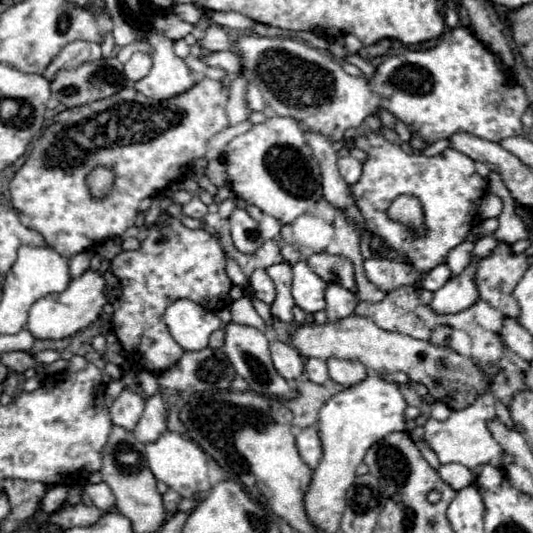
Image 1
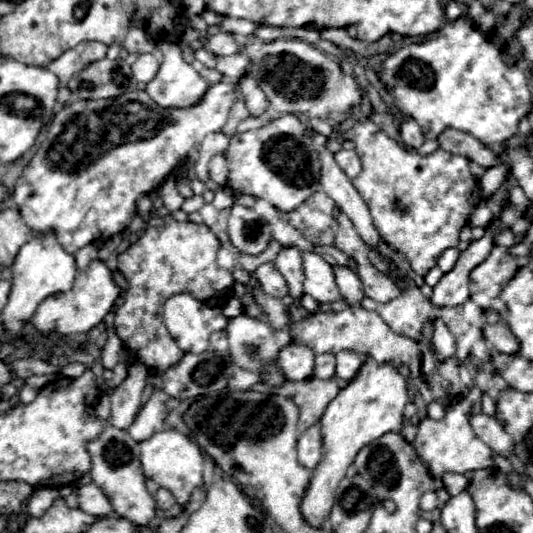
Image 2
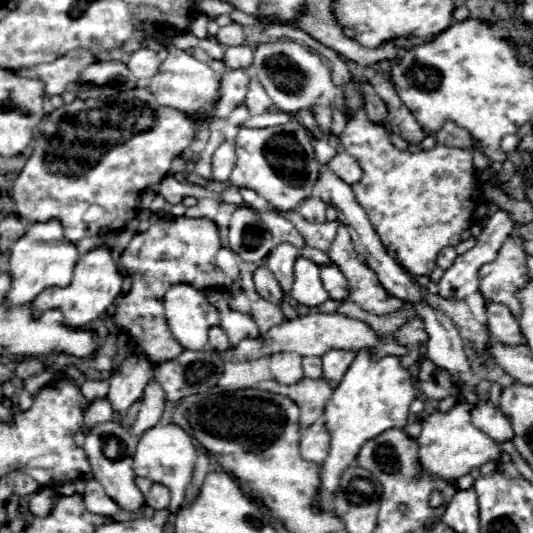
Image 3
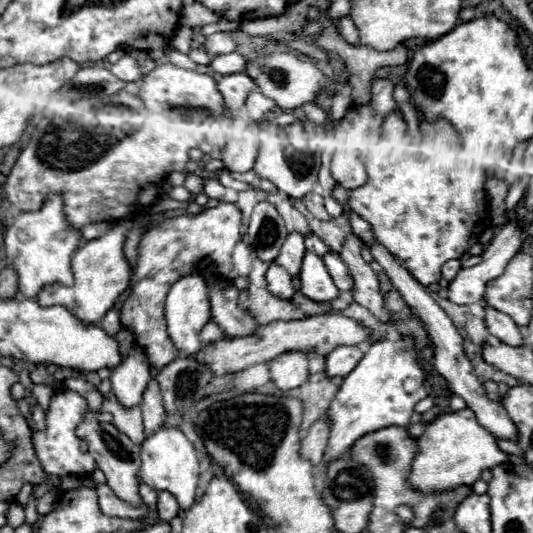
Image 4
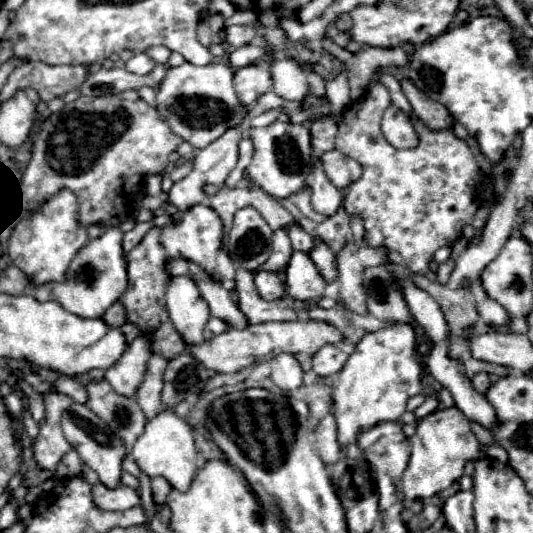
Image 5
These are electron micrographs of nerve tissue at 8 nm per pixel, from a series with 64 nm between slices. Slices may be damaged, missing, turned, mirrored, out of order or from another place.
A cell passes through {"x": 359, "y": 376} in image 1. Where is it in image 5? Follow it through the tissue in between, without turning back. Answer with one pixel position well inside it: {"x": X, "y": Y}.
{"x": 329, "y": 360}

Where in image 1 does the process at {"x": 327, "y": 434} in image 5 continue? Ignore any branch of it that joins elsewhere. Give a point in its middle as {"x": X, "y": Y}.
{"x": 309, "y": 444}

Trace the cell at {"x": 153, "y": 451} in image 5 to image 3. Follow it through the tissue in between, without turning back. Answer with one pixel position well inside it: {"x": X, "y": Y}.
{"x": 165, "y": 455}

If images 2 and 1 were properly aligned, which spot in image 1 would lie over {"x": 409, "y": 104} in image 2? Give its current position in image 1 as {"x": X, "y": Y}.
{"x": 411, "y": 108}

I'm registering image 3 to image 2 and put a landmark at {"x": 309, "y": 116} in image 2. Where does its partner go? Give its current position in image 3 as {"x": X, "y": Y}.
{"x": 306, "y": 118}

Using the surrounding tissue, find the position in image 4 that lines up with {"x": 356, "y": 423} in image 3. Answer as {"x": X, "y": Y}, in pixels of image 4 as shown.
{"x": 356, "y": 422}

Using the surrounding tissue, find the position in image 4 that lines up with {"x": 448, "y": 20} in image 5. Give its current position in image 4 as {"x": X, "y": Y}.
{"x": 453, "y": 20}

